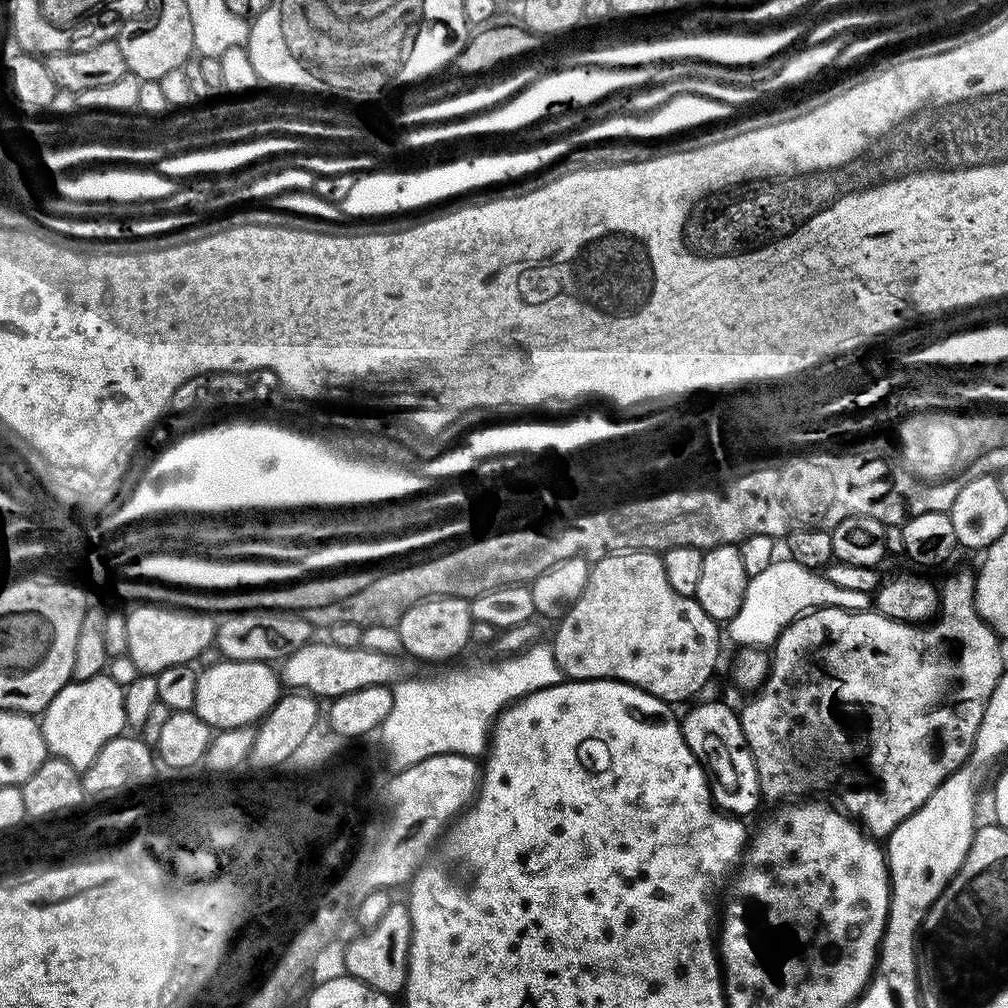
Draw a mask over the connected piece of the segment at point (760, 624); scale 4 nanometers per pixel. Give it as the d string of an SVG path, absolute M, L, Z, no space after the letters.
M791 557L778 558L761 573L749 577L746 595L739 612L727 621L726 634L739 647L771 647L798 617L815 608L840 608L848 611L867 611L872 604L869 593L844 590L834 586L825 575L817 574L794 562Z

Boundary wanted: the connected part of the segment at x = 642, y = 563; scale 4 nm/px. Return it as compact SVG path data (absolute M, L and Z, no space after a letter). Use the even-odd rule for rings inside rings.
M620 550L615 554L609 554L604 556L600 560L595 561L591 565L590 571L588 573L588 581L586 582L586 590L582 590L582 594L574 601L572 607L568 609L567 612L564 613L563 616L559 617L558 623L560 624L556 628L556 637L553 640L550 640L550 647L552 649L552 653L554 654L554 658L558 662L558 666L560 667L561 673L569 680L621 680L622 682L626 682L627 684L633 684L636 688L641 688L642 690L646 690L650 694L654 694L654 698L658 698L659 700L665 700L667 704L671 704L673 706L679 706L683 700L691 701L693 698L691 696L696 696L700 691L703 690L704 687L708 684L708 679L711 678L712 675L716 672L716 663L720 660L720 634L722 638L722 628L721 625L714 618L710 618L710 614L706 614L706 610L702 610L702 606L698 603L696 599L691 596L683 596L682 594L678 594L678 590L674 590L674 586L670 586L670 581L666 579L666 570L664 569L664 561L661 559L659 555L655 551L652 550Z

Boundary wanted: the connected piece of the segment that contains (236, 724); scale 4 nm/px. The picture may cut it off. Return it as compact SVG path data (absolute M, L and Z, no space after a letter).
M225 659L223 663L203 669L198 675L196 691L196 711L214 730L243 728L255 725L268 715L282 695L282 680L271 663L258 661L232 661Z

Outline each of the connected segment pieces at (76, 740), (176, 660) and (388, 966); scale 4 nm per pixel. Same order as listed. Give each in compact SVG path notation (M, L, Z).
M99 674L86 681L73 679L60 693L49 699L38 720L40 735L49 753L57 760L65 760L71 768L90 767L98 750L125 731L124 688L107 674Z
M136 606L133 612L125 615L126 655L133 660L137 673L155 674L166 670L166 666L178 666L195 661L196 655L214 644L217 621L211 615L191 610L177 610L167 606Z
M393 902L377 925L358 935L361 936L354 937L344 952L343 971L366 982L366 986L374 986L374 990L382 990L390 997L403 993L408 977L408 951L412 937L407 903Z

